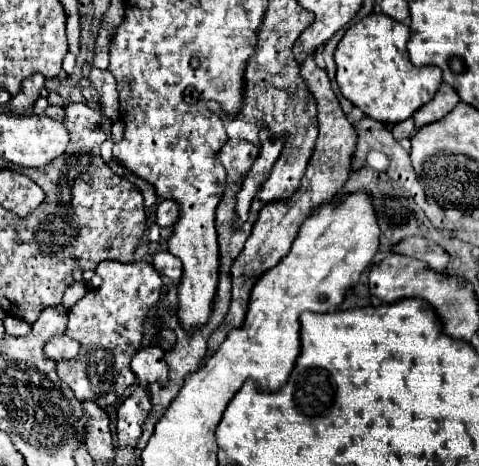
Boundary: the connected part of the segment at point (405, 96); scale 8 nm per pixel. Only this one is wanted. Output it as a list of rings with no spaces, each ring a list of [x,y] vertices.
[[[370,14],[362,18],[358,24],[350,26],[334,54],[336,60],[336,82],[340,86],[340,92],[354,104],[358,106],[366,116],[380,120],[384,124],[396,124],[406,118],[410,118],[418,108],[422,108],[426,102],[434,98],[442,84],[442,70],[436,66],[412,66],[406,42],[410,38],[410,28],[402,22],[396,22],[388,18],[386,14]]]

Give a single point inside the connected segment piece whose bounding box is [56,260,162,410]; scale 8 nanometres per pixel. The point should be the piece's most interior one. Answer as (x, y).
(109, 322)

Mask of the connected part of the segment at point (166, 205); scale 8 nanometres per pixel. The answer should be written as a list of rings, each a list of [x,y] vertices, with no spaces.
[[[162,200],[156,206],[156,224],[160,226],[174,226],[180,216],[180,206],[172,200]]]

